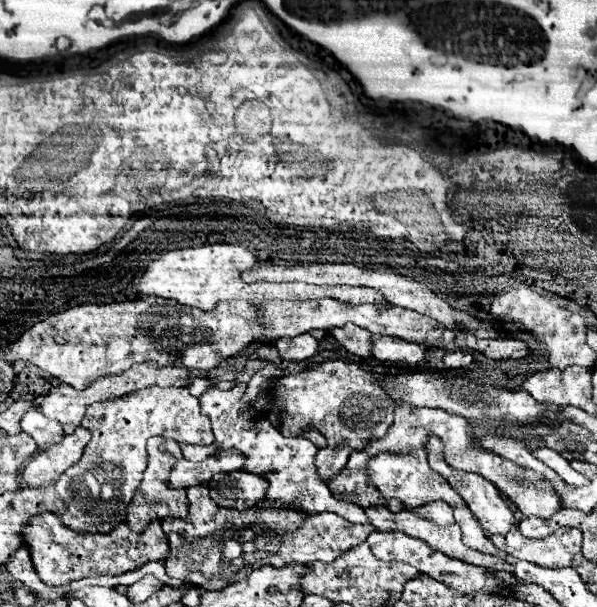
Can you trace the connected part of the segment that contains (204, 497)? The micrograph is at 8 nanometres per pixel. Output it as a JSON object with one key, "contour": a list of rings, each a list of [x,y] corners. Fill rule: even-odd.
{"contour":[[[193,485],[187,487],[187,499],[189,499],[189,513],[183,519],[165,517],[161,519],[161,527],[169,539],[169,559],[165,559],[165,571],[169,577],[181,579],[185,583],[191,583],[205,591],[219,591],[225,585],[233,581],[245,579],[253,569],[261,569],[265,565],[271,565],[275,569],[281,569],[289,563],[307,563],[307,561],[333,561],[347,549],[363,543],[371,531],[375,531],[373,525],[355,525],[347,519],[335,515],[335,513],[317,513],[317,515],[303,515],[293,509],[221,509],[213,503],[213,499],[207,495],[205,485]],[[233,545],[239,545],[239,553],[227,555],[225,551]]]}

